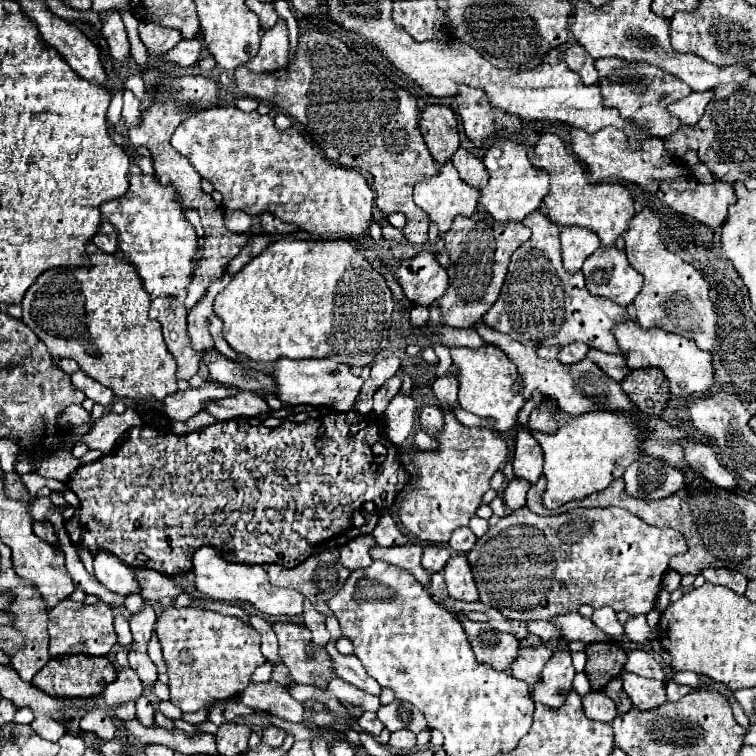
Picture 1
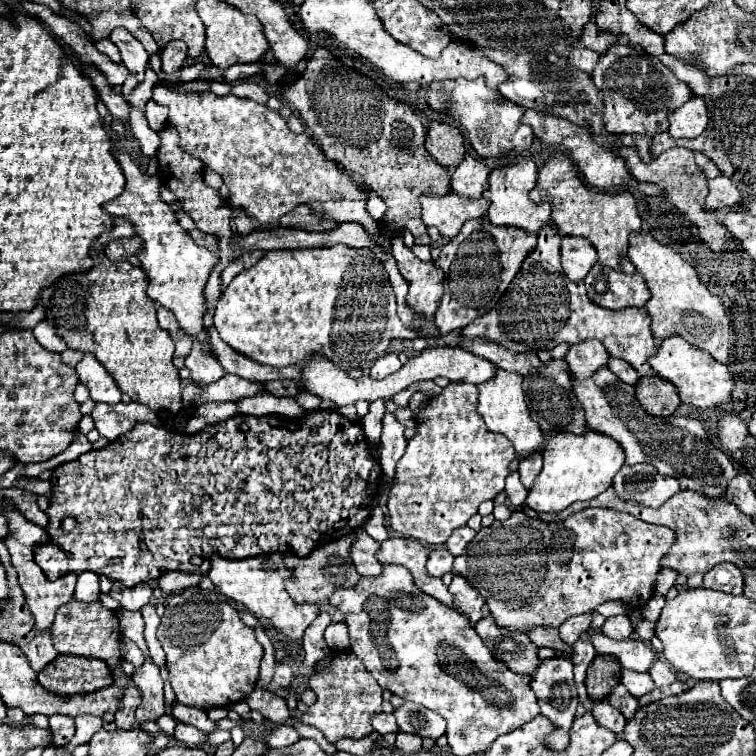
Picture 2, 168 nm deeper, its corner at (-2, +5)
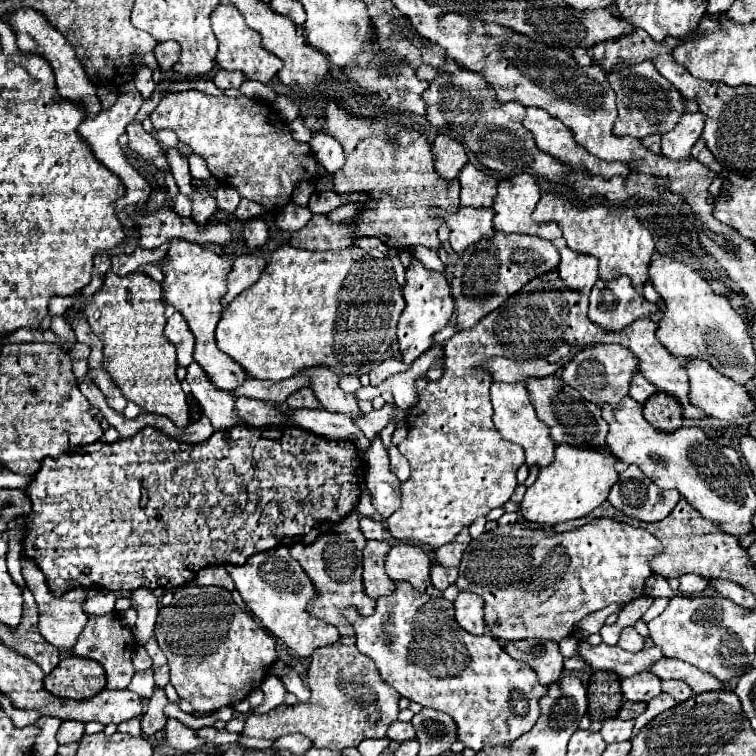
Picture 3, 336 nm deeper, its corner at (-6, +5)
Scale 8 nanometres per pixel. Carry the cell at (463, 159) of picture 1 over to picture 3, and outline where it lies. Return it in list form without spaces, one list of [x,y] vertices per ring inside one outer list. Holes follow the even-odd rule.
[[[467,162],[465,168],[459,172],[459,182],[461,182],[461,206],[487,208],[493,204],[493,196],[497,194],[497,180],[491,174]]]

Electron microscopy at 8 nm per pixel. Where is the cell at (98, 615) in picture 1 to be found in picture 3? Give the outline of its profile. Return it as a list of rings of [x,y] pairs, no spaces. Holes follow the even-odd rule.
[[[109,612],[109,614],[99,614],[99,616],[91,614],[89,616],[85,630],[77,636],[77,642],[73,646],[73,654],[97,660],[105,668],[107,688],[119,690],[119,688],[127,688],[133,674],[135,674],[133,664],[131,664],[131,656],[133,656],[135,648],[137,648],[137,642],[133,638],[133,632],[121,624],[121,618],[115,612]]]

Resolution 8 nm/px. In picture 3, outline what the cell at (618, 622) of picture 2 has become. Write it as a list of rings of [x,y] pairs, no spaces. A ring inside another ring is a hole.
[[[627,626],[627,628],[623,628],[617,646],[627,652],[639,652],[643,648],[643,642],[645,642],[645,638],[633,626]]]

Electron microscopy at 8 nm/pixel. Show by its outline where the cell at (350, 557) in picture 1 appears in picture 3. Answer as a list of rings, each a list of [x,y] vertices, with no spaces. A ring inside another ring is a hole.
[[[367,542],[363,550],[363,584],[371,598],[379,598],[395,590],[395,582],[385,574],[383,568],[389,548],[391,546],[387,542]]]

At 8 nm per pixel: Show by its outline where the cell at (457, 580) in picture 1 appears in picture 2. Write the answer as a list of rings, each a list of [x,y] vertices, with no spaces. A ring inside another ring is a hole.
[[[455,574],[451,586],[449,586],[449,592],[453,594],[453,604],[455,608],[465,614],[469,618],[471,624],[477,624],[481,618],[483,618],[483,606],[485,606],[485,600],[481,598],[481,594],[477,594],[477,590],[473,590],[463,578],[459,578]]]

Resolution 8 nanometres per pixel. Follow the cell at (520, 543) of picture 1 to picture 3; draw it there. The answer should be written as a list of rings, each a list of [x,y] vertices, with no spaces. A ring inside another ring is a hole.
[[[597,518],[581,528],[559,534],[545,528],[525,528],[525,524],[515,522],[513,526],[497,526],[495,530],[471,540],[469,550],[465,550],[461,558],[455,584],[459,590],[475,592],[485,600],[487,626],[495,638],[547,638],[559,642],[567,638],[567,632],[573,632],[573,626],[587,614],[609,604],[629,604],[631,600],[645,596],[645,582],[653,574],[649,562],[661,554],[661,550],[661,540],[645,528],[633,528],[613,518]]]

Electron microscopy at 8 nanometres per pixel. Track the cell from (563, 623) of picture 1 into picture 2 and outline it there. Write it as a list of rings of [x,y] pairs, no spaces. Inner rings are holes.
[[[601,630],[591,632],[591,642],[601,656],[613,656],[621,662],[623,668],[627,670],[637,670],[637,672],[649,672],[651,664],[659,658],[649,644],[641,640],[627,638],[625,642],[613,642],[611,638],[605,638]]]

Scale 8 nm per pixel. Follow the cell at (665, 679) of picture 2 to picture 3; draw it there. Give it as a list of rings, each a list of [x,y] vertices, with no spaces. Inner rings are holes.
[[[663,680],[661,688],[663,688],[663,692],[671,694],[675,698],[675,702],[685,702],[693,694],[693,690],[689,686],[685,686],[685,682],[681,682],[681,680]]]

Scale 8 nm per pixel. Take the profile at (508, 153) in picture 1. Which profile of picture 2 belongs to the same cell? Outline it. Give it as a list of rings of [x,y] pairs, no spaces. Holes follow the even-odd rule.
[[[515,158],[511,166],[505,168],[495,168],[489,176],[489,190],[483,194],[489,200],[489,212],[487,218],[495,226],[515,226],[525,232],[539,232],[543,226],[551,224],[551,210],[549,204],[533,204],[529,200],[529,192],[537,184],[537,168],[531,160],[527,158]]]

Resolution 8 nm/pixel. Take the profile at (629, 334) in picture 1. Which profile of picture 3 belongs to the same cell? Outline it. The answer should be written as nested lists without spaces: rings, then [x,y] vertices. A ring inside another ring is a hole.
[[[691,358],[685,364],[687,376],[689,376],[689,402],[693,406],[699,406],[699,410],[703,410],[707,416],[719,418],[719,420],[739,420],[741,416],[749,414],[755,410],[755,404],[749,396],[749,392],[745,390],[745,386],[729,380],[729,376],[723,376],[721,372],[713,370],[713,366],[709,366],[709,362],[701,362],[699,358]]]

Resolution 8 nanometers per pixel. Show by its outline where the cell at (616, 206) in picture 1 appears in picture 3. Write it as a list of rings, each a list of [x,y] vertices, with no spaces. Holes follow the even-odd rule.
[[[545,192],[541,200],[535,206],[533,220],[553,220],[563,232],[563,238],[567,246],[575,252],[591,254],[599,258],[599,276],[605,280],[613,280],[619,276],[629,276],[637,292],[641,292],[641,284],[649,280],[647,266],[651,258],[655,256],[655,244],[647,228],[635,218],[633,208],[627,208],[627,212],[613,212],[601,204],[589,204],[589,206],[575,206],[573,200],[565,198],[563,194]]]

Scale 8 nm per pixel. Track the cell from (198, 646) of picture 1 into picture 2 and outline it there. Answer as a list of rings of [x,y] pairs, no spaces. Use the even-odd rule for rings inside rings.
[[[189,588],[169,594],[165,600],[165,614],[157,628],[157,638],[167,654],[169,682],[179,704],[199,710],[215,706],[227,708],[245,700],[255,690],[263,646],[221,592]]]

